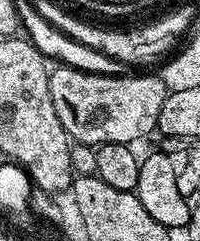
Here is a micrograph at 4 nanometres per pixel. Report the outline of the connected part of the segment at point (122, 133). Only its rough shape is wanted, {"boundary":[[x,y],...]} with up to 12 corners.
{"boundary":[[50,71],[75,144],[129,143],[158,126],[154,75]]}

